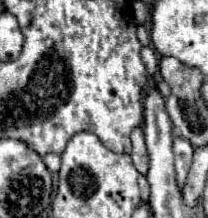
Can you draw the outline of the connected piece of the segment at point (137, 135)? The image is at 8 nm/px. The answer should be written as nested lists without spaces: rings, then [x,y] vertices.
[[[141,127],[133,129],[131,141],[133,141],[133,149],[131,149],[133,165],[135,165],[135,169],[141,175],[145,175],[147,169],[149,169],[149,153],[147,153],[147,147],[145,147],[145,139],[143,139],[143,129]]]

